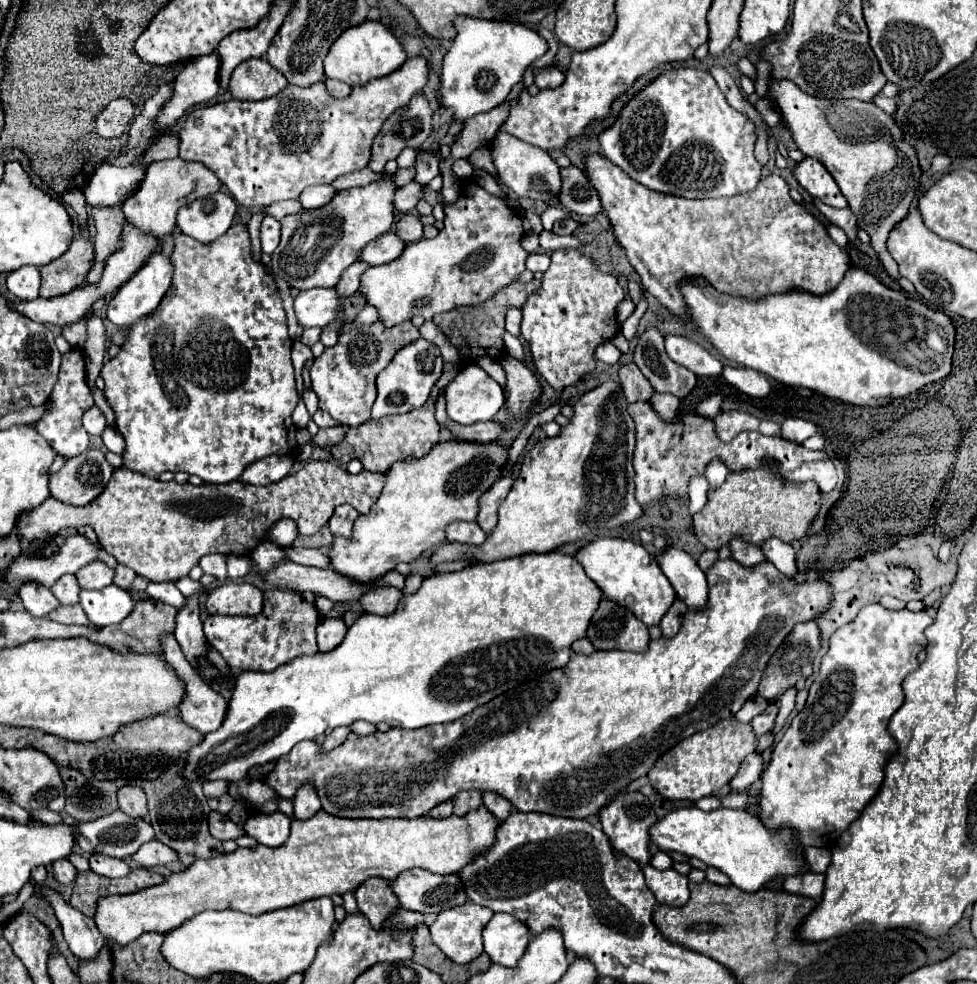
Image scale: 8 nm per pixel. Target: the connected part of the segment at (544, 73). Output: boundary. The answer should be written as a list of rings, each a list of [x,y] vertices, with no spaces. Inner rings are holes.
[[[551,66],[541,70],[541,74],[535,76],[535,84],[539,88],[557,88],[563,84],[563,80],[565,80],[565,74],[559,68],[551,68]]]

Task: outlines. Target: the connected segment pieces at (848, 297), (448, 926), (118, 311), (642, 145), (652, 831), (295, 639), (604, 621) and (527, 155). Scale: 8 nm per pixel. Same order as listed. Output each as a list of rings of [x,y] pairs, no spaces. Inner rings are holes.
[[[851,266],[843,282],[825,296],[807,292],[775,294],[763,300],[745,300],[717,292],[705,280],[681,284],[693,324],[703,336],[727,358],[747,368],[763,372],[783,384],[809,388],[827,398],[835,398],[853,406],[887,406],[893,398],[917,392],[929,382],[941,380],[951,372],[951,356],[955,328],[947,314],[927,308],[921,300],[889,290],[869,272]]]
[[[465,902],[463,906],[453,906],[445,912],[437,914],[437,920],[429,926],[433,942],[443,950],[447,958],[451,958],[457,964],[467,964],[469,960],[475,960],[477,954],[483,954],[483,942],[481,942],[481,932],[485,924],[491,920],[493,912],[489,908],[483,908],[473,902]]]
[[[153,254],[147,260],[147,264],[127,284],[123,284],[121,290],[117,290],[115,298],[111,298],[111,302],[107,304],[107,320],[115,326],[131,328],[133,324],[137,324],[151,312],[155,312],[157,304],[161,302],[161,298],[165,296],[165,292],[171,284],[171,276],[173,276],[173,266],[171,266],[169,258],[165,258],[163,254]]]
[[[675,68],[675,70],[669,70],[665,74],[661,74],[655,82],[651,82],[647,88],[643,88],[621,112],[619,120],[607,128],[605,132],[601,132],[599,136],[599,142],[601,142],[601,150],[603,150],[603,156],[607,160],[611,160],[613,164],[617,164],[625,174],[629,174],[633,180],[637,180],[639,184],[651,188],[651,190],[657,190],[657,192],[663,192],[663,194],[673,194],[673,196],[681,196],[681,198],[721,198],[721,196],[737,196],[737,194],[743,194],[743,192],[751,192],[755,190],[755,186],[759,184],[761,180],[761,164],[755,160],[753,156],[753,146],[755,146],[755,140],[757,136],[753,136],[753,126],[747,124],[747,116],[737,112],[735,108],[731,108],[723,96],[723,92],[719,90],[715,78],[705,72],[705,70],[697,70],[697,68]]]
[[[695,806],[679,808],[669,812],[663,820],[657,820],[649,828],[649,838],[663,852],[679,852],[689,858],[699,858],[707,866],[725,872],[731,882],[745,892],[757,892],[775,876],[807,872],[805,860],[801,858],[801,846],[793,838],[793,832],[781,830],[773,836],[757,816],[751,816],[745,810],[717,808],[713,812],[703,812]]]
[[[269,590],[265,592],[265,608],[257,616],[209,616],[203,622],[209,644],[221,652],[225,662],[235,668],[271,672],[281,664],[297,656],[317,654],[315,628],[319,624],[319,612],[313,602],[307,602],[299,592]]]
[[[603,598],[587,630],[587,638],[597,650],[645,652],[649,648],[649,630],[627,608]]]
[[[499,134],[489,148],[493,154],[493,164],[499,170],[499,178],[509,190],[513,190],[517,196],[523,196],[523,198],[531,198],[539,202],[557,202],[561,192],[561,174],[559,174],[557,162],[549,154],[509,134]]]

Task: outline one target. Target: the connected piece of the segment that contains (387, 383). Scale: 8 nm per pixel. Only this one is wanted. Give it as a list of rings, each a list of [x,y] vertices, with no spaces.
[[[419,338],[413,344],[401,348],[395,354],[393,362],[377,376],[379,396],[373,404],[371,418],[379,420],[379,418],[385,418],[391,414],[403,414],[403,412],[411,412],[415,408],[421,408],[427,402],[433,384],[441,376],[441,368],[443,368],[441,352],[437,352],[437,346],[427,342],[425,338]]]

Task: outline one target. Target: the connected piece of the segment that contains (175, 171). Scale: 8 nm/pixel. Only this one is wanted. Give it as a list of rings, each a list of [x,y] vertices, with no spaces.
[[[183,158],[153,162],[147,168],[147,174],[145,174],[141,186],[137,188],[137,192],[125,200],[123,212],[131,224],[135,224],[137,228],[163,240],[163,236],[171,234],[171,230],[175,228],[175,216],[181,206],[191,204],[197,198],[215,194],[221,190],[221,186],[223,186],[223,182],[217,176],[213,176],[213,172],[207,166],[203,166],[201,162],[187,162]]]

